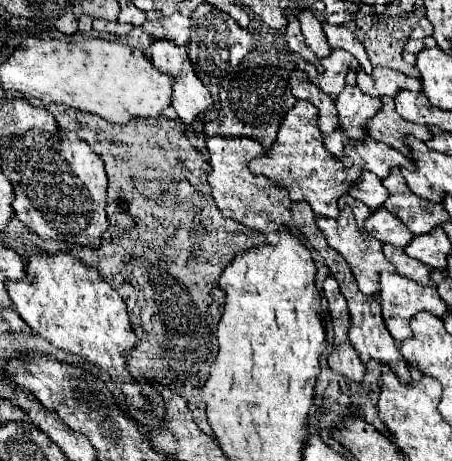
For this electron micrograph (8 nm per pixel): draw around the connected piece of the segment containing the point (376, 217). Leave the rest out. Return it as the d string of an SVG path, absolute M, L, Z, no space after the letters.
M384 207L370 213L370 217L364 221L364 229L374 239L394 247L404 247L414 237L408 227L398 217L392 217L392 213L388 213Z

